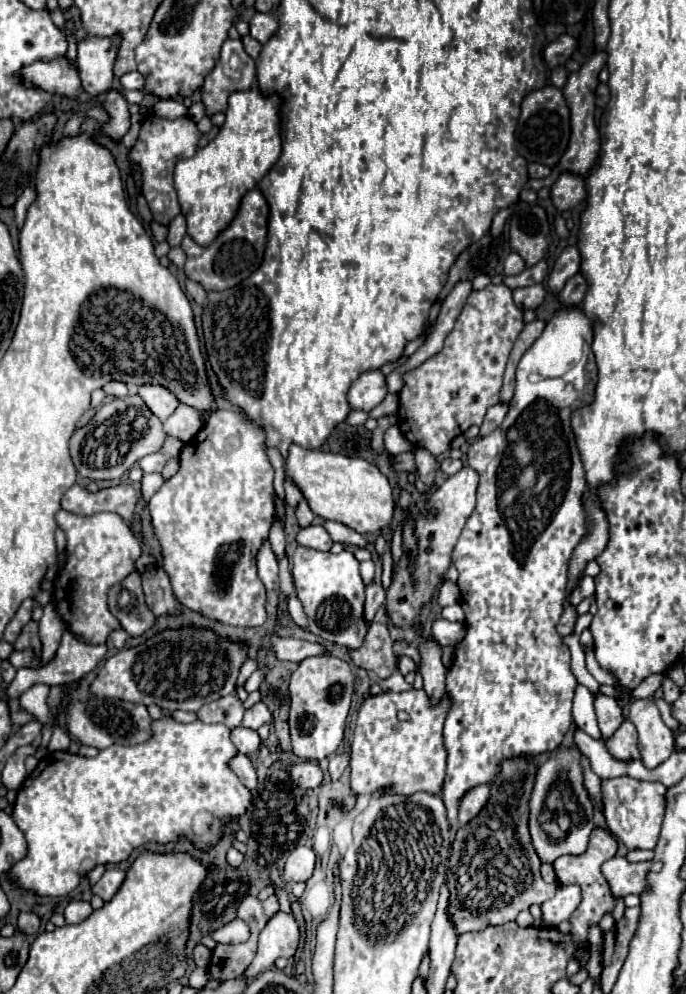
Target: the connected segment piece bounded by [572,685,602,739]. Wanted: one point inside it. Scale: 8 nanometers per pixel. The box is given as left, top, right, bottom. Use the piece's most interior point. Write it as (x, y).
(583, 711)

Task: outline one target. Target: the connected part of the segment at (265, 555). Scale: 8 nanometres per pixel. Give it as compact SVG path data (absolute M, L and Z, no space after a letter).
M266 539L256 553L256 563L258 563L258 575L268 591L278 589L278 559L270 547L270 541Z

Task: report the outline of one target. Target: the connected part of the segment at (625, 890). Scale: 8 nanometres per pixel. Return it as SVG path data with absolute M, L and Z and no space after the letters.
M612 857L602 865L602 873L616 897L626 897L628 893L642 895L642 889L646 889L646 873L650 873L650 869L654 869L654 861L632 863L626 857Z

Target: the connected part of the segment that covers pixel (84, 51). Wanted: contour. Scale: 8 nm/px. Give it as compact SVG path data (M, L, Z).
M84 37L78 43L76 65L82 87L90 95L100 95L110 89L114 79L114 61L118 57L122 37Z

